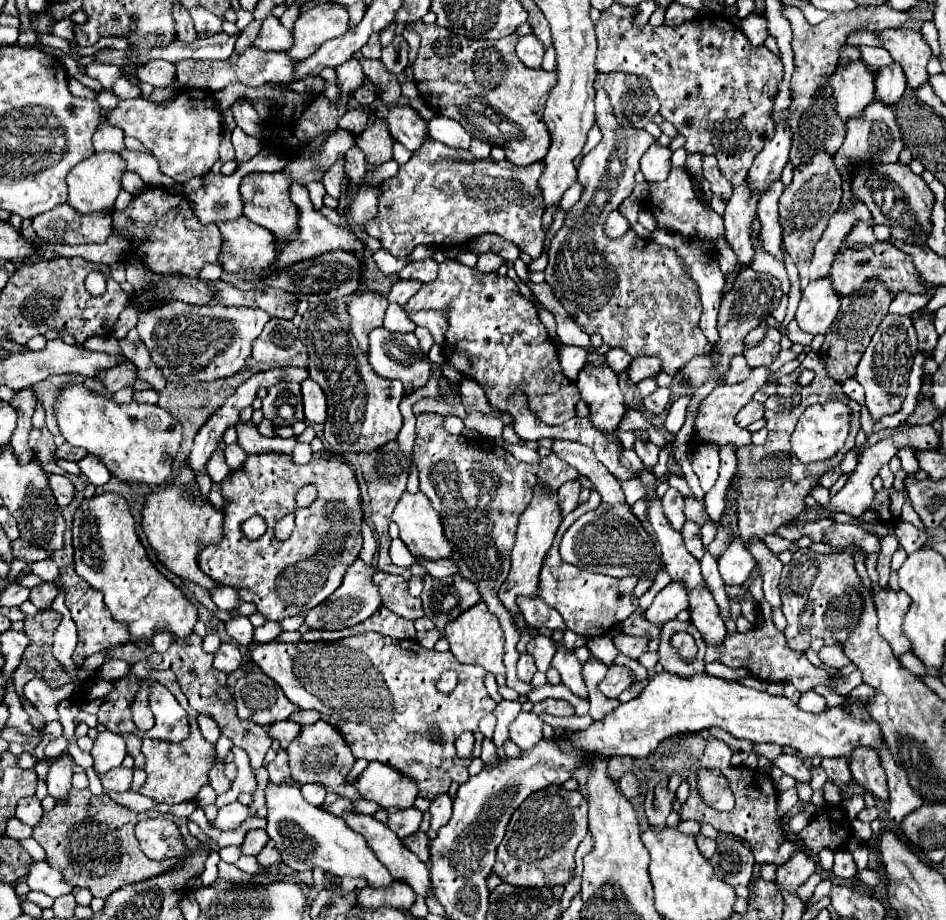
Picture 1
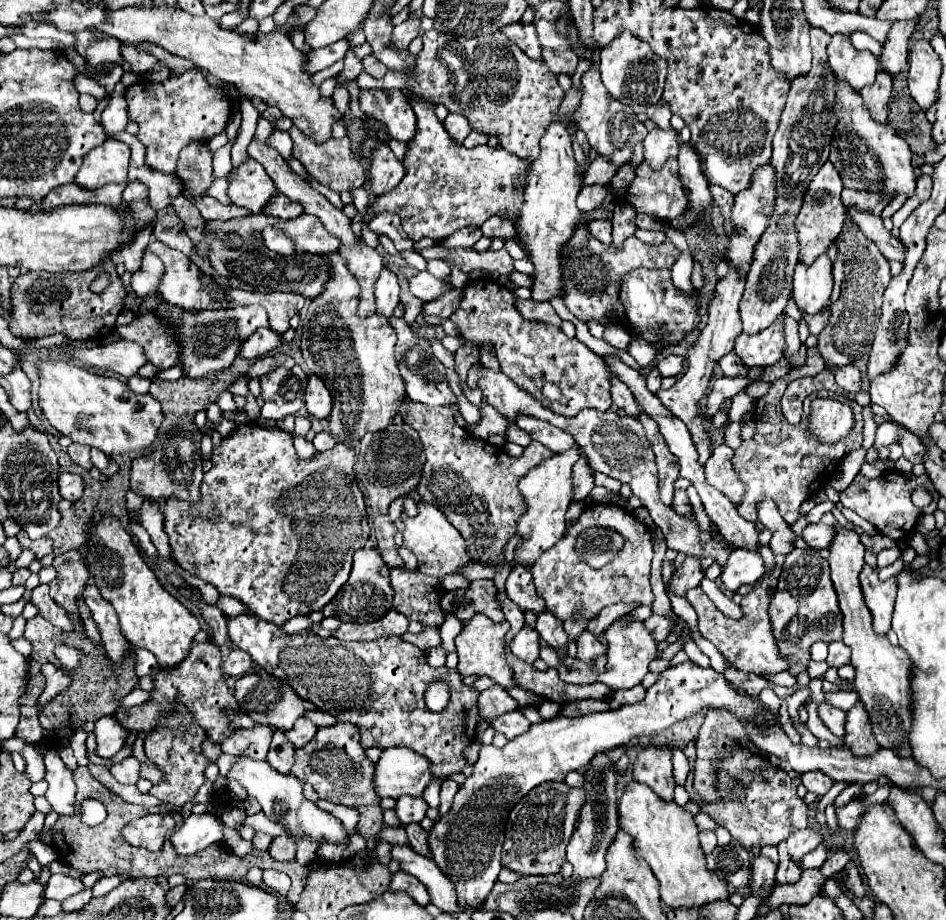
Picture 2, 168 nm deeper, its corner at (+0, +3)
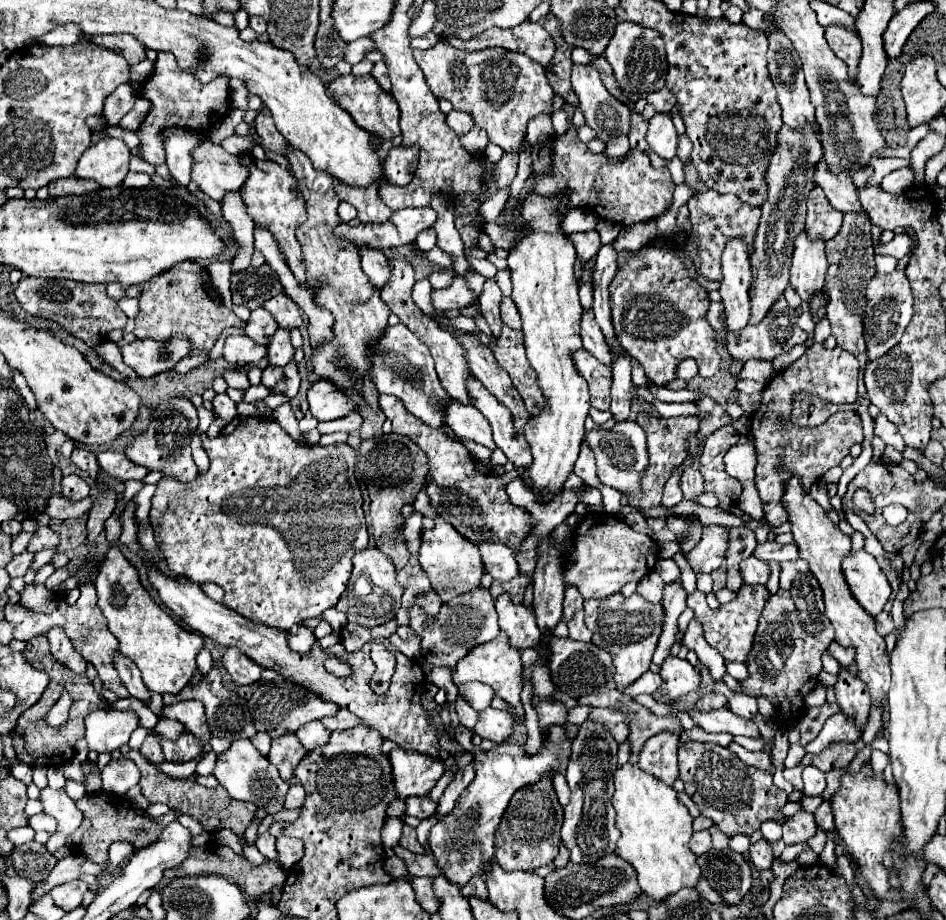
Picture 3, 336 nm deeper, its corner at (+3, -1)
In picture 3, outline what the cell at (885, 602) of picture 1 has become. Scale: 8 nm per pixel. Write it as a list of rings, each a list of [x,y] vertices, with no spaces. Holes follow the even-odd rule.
[[[864,548],[852,550],[848,556],[842,558],[842,572],[852,596],[860,602],[860,606],[870,616],[880,614],[892,590],[876,558]]]

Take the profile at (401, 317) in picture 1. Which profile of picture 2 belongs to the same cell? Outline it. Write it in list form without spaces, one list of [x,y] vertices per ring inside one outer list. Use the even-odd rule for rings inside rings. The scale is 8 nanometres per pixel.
[[[387,268],[381,272],[375,284],[375,298],[377,298],[377,314],[383,318],[391,318],[395,306],[399,304],[399,282],[397,276]]]

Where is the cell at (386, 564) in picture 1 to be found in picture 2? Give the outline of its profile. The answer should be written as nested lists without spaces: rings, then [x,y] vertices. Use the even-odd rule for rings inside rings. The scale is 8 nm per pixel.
[[[391,424],[391,428],[385,428],[383,432],[365,434],[361,438],[361,448],[359,448],[357,464],[355,464],[355,476],[367,490],[367,498],[369,498],[369,504],[373,510],[371,524],[373,524],[373,534],[377,540],[377,550],[389,568],[403,566],[403,560],[399,558],[397,546],[393,542],[395,526],[391,524],[391,520],[387,516],[387,508],[389,508],[391,500],[417,488],[423,464],[425,464],[425,456],[423,456],[421,440],[419,440],[417,432],[407,424]]]

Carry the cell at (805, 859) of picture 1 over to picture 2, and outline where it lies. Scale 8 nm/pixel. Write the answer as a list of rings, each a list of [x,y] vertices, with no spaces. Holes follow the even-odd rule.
[[[805,828],[805,830],[793,832],[793,834],[787,838],[787,850],[789,850],[791,860],[793,860],[793,862],[801,860],[805,854],[813,852],[821,842],[823,842],[823,836],[821,836],[817,830]]]

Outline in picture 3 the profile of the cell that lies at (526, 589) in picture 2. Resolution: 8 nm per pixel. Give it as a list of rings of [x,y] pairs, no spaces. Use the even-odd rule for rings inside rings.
[[[480,540],[480,554],[486,566],[486,572],[494,580],[512,580],[512,576],[518,576],[518,564],[514,558],[514,552],[502,544],[492,540]]]

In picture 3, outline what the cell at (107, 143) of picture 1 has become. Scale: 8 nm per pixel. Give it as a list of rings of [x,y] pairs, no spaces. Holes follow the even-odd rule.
[[[122,84],[120,88],[116,88],[116,92],[112,92],[104,104],[104,118],[108,120],[108,124],[118,124],[134,108],[134,100],[136,94],[130,84]]]

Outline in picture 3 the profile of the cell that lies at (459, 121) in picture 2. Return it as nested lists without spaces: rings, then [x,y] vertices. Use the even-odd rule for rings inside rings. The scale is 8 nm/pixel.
[[[452,110],[448,114],[448,126],[452,126],[452,130],[458,132],[458,136],[464,136],[466,132],[470,132],[474,128],[474,120],[472,120],[472,116],[468,116],[468,112]]]

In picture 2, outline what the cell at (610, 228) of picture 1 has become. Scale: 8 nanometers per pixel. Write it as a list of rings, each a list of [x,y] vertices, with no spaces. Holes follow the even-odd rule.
[[[593,220],[589,224],[589,230],[599,242],[611,244],[611,220]]]

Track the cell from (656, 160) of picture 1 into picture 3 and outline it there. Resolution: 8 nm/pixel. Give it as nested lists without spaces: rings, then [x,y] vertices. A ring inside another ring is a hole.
[[[656,112],[650,118],[650,128],[646,134],[650,150],[656,152],[662,160],[672,160],[678,148],[678,134],[672,124],[670,112]]]

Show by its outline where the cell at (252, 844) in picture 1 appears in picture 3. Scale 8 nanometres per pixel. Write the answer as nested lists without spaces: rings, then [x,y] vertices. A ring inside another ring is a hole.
[[[264,832],[258,836],[256,840],[256,848],[270,860],[278,862],[278,852],[276,852],[276,838],[270,834],[270,832]]]

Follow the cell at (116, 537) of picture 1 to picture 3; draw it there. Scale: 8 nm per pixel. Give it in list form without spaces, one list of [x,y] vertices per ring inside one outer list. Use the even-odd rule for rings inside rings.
[[[112,546],[100,564],[94,580],[98,590],[98,608],[108,620],[110,632],[120,642],[120,654],[130,658],[142,672],[144,684],[158,694],[178,694],[196,672],[196,656],[204,646],[200,634],[178,626],[160,606],[154,604],[138,578],[138,570]]]

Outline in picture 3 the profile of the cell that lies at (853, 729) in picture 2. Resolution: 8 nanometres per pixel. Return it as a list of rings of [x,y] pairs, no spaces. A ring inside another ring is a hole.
[[[840,668],[834,694],[842,712],[846,712],[850,718],[856,720],[858,726],[864,728],[868,722],[868,710],[870,710],[870,696],[868,696],[866,684],[856,674],[850,674],[848,668]]]

